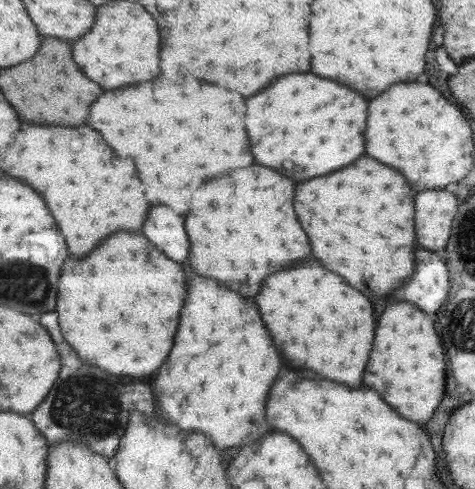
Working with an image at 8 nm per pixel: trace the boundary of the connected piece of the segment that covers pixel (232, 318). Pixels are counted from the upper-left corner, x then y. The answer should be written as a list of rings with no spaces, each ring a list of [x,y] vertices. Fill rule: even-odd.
[[[191,276],[185,304],[181,308],[179,328],[173,340],[173,348],[155,376],[155,384],[153,384],[155,406],[159,416],[165,422],[177,426],[179,430],[185,430],[187,434],[193,430],[205,434],[205,438],[209,438],[213,446],[217,446],[217,450],[243,446],[243,444],[255,442],[265,432],[269,432],[269,426],[263,414],[265,398],[279,368],[281,368],[281,360],[265,332],[265,326],[259,318],[259,312],[253,300],[243,298],[225,288],[219,288],[219,284],[213,280]],[[163,398],[167,400],[177,398],[177,400],[175,404],[169,402],[163,408]]]

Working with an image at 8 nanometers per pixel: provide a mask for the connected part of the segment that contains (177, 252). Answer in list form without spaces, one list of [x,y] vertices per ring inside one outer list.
[[[165,206],[149,210],[147,220],[141,226],[141,234],[161,250],[169,260],[183,262],[189,252],[189,242],[183,230],[183,218]]]

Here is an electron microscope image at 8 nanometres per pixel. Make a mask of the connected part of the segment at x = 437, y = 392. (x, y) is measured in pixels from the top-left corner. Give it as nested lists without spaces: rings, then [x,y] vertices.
[[[407,302],[385,308],[375,326],[375,340],[363,382],[375,390],[401,418],[411,422],[427,422],[443,398],[445,356],[431,320]]]

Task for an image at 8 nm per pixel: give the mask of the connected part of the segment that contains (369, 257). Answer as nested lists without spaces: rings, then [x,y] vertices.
[[[361,156],[337,172],[297,184],[293,208],[309,238],[311,254],[321,262],[321,266],[325,266],[325,270],[341,276],[349,286],[365,294],[370,302],[385,296],[393,288],[399,288],[401,282],[413,274],[413,194],[405,178],[395,170],[375,162],[373,158]]]

